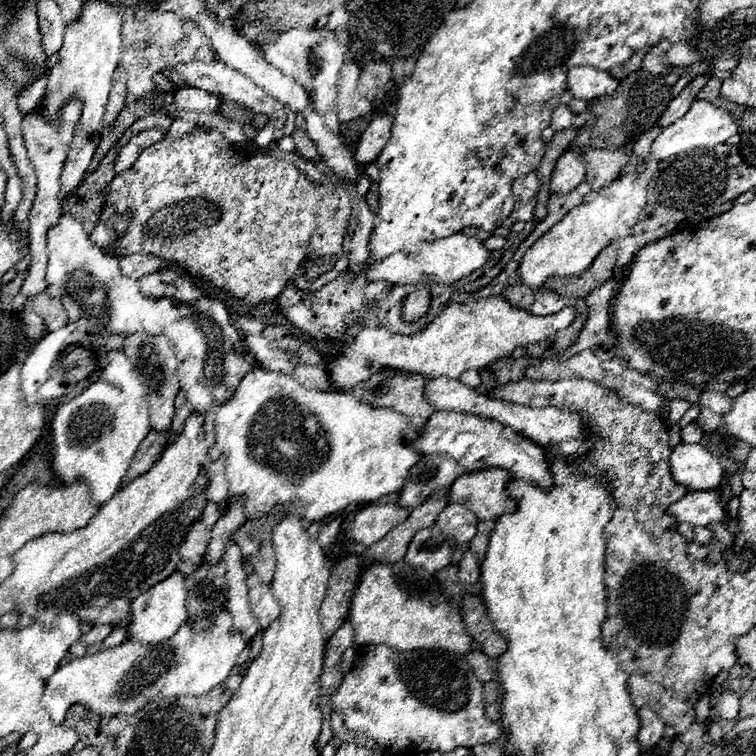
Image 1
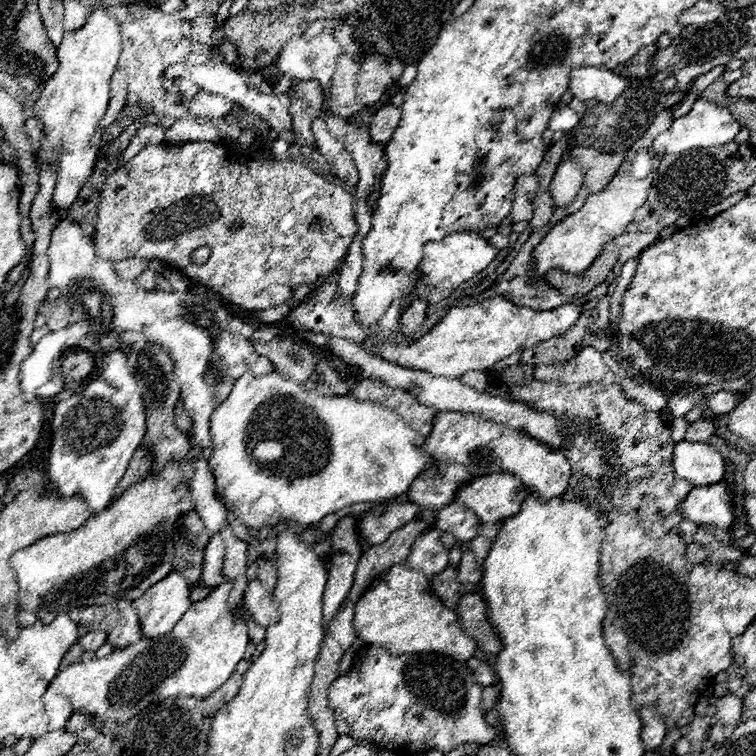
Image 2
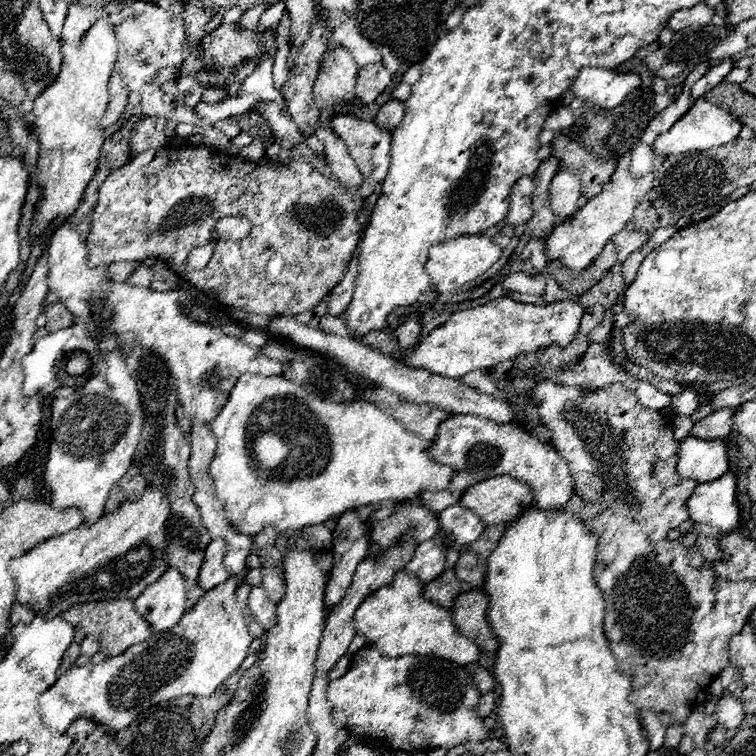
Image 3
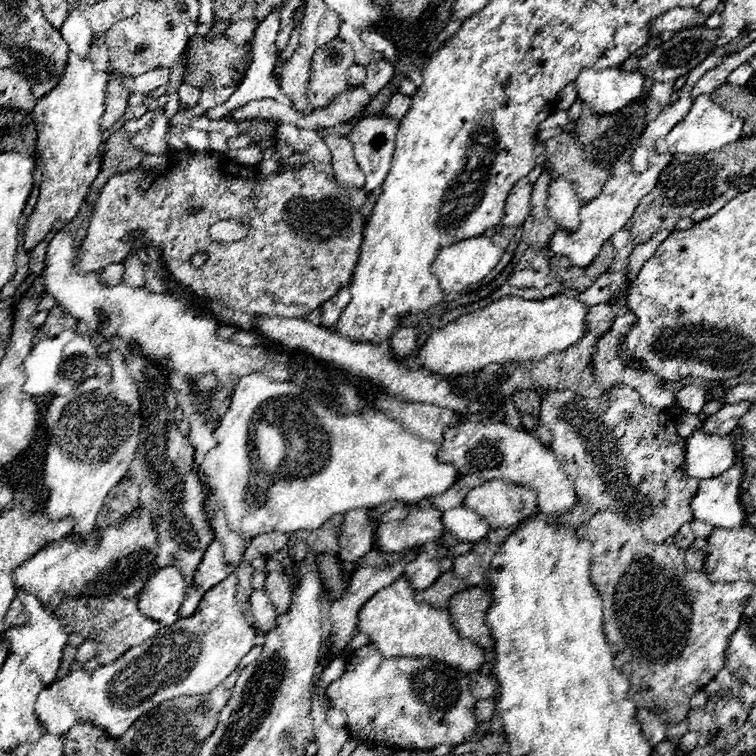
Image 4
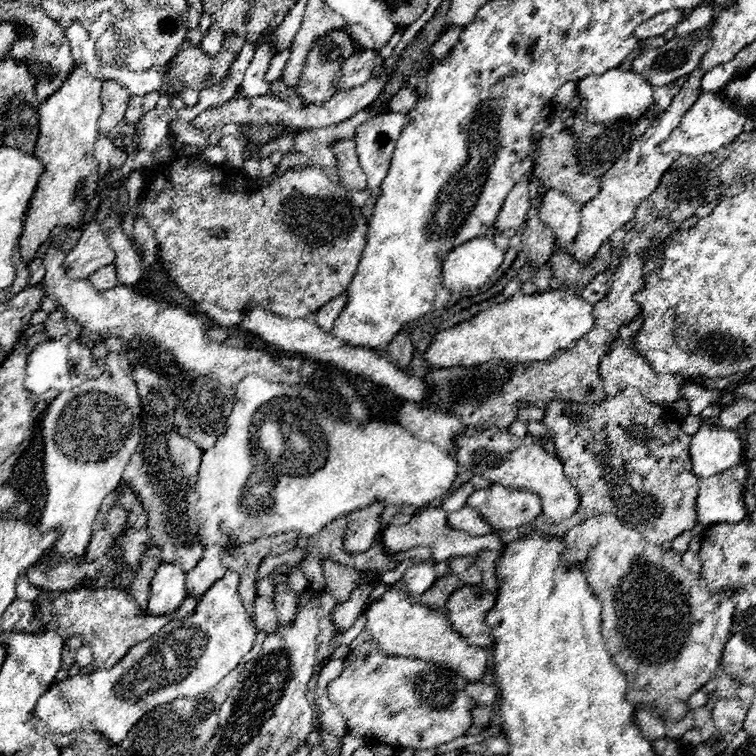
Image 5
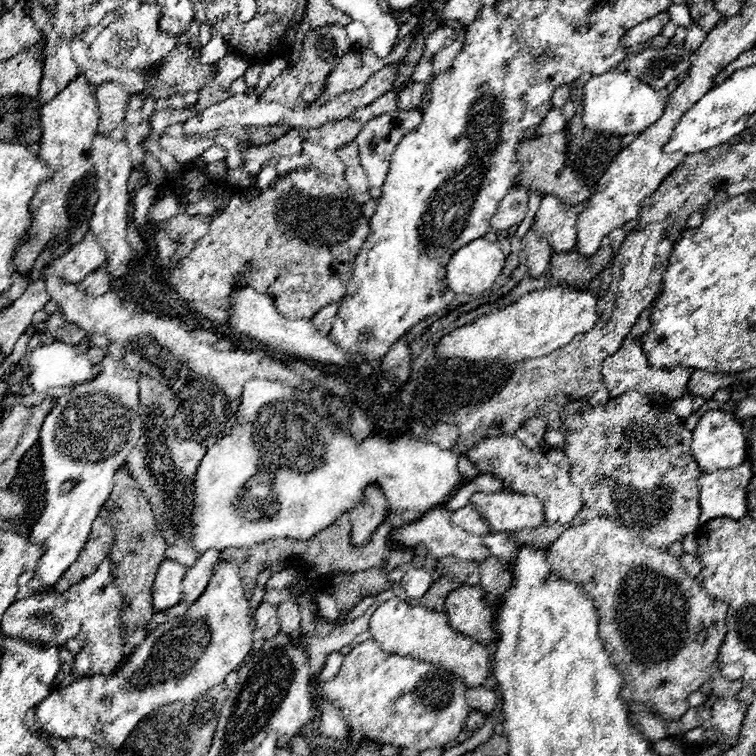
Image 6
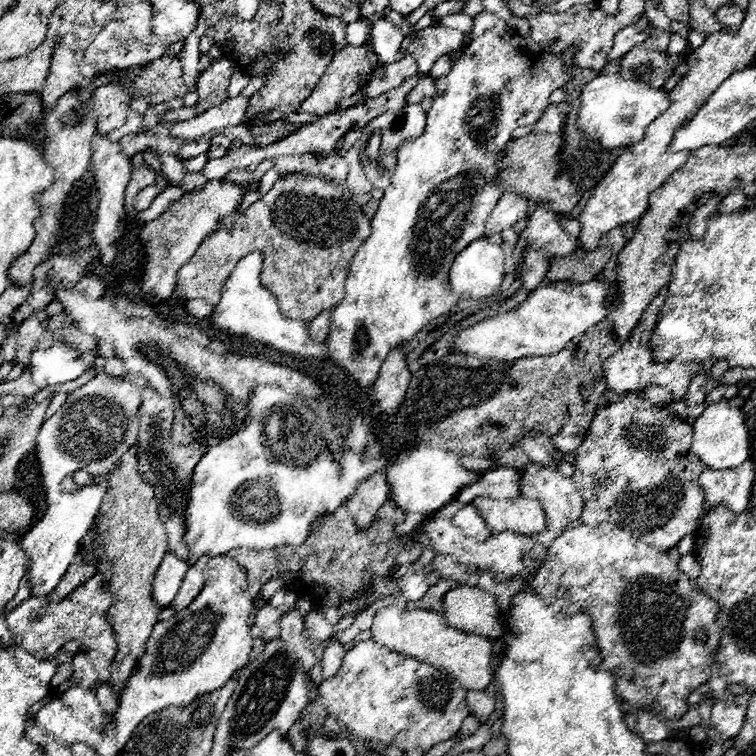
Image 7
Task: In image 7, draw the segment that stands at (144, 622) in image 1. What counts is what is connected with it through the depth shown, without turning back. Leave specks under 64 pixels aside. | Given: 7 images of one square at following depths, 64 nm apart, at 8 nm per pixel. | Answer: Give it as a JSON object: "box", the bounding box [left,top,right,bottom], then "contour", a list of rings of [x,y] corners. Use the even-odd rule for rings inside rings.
{"box":[152,552,188,608],"contour":[[[172,552],[164,554],[162,564],[158,566],[154,574],[154,584],[152,584],[152,596],[160,608],[166,608],[170,600],[174,600],[174,596],[180,590],[186,570],[188,570],[188,564],[184,560],[180,560],[178,556],[172,556]]]}

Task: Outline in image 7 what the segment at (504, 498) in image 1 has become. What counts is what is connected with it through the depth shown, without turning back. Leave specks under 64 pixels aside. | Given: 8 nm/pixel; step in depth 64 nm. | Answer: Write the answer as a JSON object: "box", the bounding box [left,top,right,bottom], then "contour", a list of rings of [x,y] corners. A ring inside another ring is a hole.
{"box":[472,496,546,536],"contour":[[[524,496],[514,500],[478,498],[472,504],[478,508],[492,534],[508,530],[520,536],[528,536],[538,534],[546,528],[546,516],[538,500],[530,500]]]}

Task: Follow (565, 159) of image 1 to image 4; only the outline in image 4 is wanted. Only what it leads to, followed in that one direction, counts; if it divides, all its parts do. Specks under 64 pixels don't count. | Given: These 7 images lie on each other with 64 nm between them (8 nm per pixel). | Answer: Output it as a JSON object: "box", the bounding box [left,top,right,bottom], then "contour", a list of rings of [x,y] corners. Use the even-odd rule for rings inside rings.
{"box":[546,180,580,232],"contour":[[[554,180],[548,188],[546,212],[558,224],[558,230],[576,232],[580,226],[580,200],[574,194],[574,188],[564,180]]]}

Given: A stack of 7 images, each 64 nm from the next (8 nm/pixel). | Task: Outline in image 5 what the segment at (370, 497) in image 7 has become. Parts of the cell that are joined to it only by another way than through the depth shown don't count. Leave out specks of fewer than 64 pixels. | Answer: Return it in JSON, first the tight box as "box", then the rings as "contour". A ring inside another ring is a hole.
{"box":[344,502,384,552],"contour":[[[372,502],[362,510],[354,510],[348,514],[348,530],[344,534],[346,552],[366,552],[370,544],[374,544],[376,534],[380,532],[380,516],[384,512],[384,502]]]}

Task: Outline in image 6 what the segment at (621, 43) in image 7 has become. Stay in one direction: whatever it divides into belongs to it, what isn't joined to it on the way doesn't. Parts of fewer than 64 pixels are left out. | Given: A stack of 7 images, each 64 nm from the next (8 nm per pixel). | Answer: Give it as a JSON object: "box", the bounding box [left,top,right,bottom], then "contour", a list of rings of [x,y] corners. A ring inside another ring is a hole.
{"box":[622,12,668,46],"contour":[[[662,12],[662,14],[650,18],[650,20],[642,22],[642,24],[638,24],[638,26],[630,28],[630,32],[626,32],[626,34],[622,36],[622,44],[624,44],[624,46],[634,46],[634,44],[646,42],[646,40],[654,38],[656,34],[660,34],[662,24],[666,24],[666,22],[668,22],[668,14]]]}

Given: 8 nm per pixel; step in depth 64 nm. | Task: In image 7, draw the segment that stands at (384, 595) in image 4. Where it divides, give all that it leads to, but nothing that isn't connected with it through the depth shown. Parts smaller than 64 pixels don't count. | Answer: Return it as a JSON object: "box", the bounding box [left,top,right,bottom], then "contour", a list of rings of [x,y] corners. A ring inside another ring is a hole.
{"box":[372,606,494,690],"contour":[[[386,606],[376,612],[372,622],[372,640],[394,652],[414,656],[422,662],[434,664],[450,672],[466,690],[486,690],[494,678],[492,664],[492,640],[478,634],[464,634],[456,628],[450,628],[444,622],[444,616],[428,610],[400,610],[398,606]]]}

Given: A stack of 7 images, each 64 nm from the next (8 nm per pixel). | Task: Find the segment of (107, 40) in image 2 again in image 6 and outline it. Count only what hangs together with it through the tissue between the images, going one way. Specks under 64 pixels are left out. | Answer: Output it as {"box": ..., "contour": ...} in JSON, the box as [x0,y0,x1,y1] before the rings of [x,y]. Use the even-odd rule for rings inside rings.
{"box":[14,76,98,276],"contour":[[[78,76],[72,80],[54,100],[40,108],[40,160],[44,160],[52,168],[52,178],[38,186],[32,202],[32,226],[30,240],[18,248],[14,254],[16,272],[28,276],[36,258],[42,254],[50,240],[68,240],[72,246],[84,240],[90,228],[90,216],[94,212],[98,192],[96,192],[96,172],[90,160],[90,144],[94,140],[98,126],[98,108],[96,108],[96,86],[86,80],[86,76]]]}

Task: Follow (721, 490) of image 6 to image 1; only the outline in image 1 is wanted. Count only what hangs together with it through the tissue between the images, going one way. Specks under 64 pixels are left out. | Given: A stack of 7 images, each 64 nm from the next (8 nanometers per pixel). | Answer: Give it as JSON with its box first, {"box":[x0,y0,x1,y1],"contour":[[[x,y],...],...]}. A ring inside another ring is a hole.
{"box":[670,490,726,526],"contour":[[[698,490],[688,492],[682,500],[672,504],[670,516],[674,516],[678,522],[688,522],[692,526],[706,526],[726,520],[726,510],[720,504],[718,490]]]}

